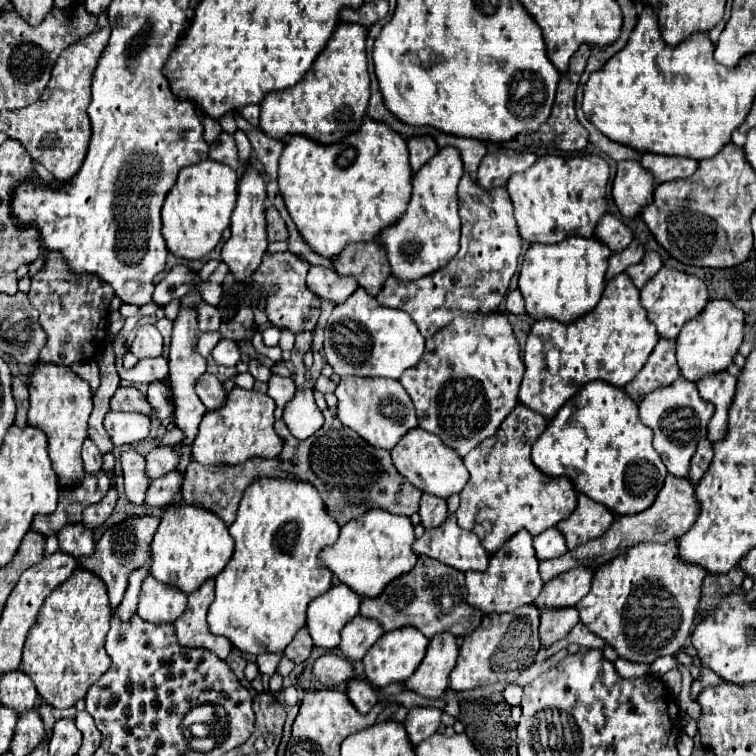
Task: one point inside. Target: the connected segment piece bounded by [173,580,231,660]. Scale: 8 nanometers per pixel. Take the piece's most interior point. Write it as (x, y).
(191, 629)

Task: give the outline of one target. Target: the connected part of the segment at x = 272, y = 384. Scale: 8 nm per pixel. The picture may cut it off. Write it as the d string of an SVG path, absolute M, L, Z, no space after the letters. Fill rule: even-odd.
M273 376L269 380L269 392L267 392L273 402L283 408L295 394L295 382L291 378L281 378L281 376Z

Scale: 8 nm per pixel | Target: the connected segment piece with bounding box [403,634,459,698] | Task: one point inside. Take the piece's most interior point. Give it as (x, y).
(431, 679)

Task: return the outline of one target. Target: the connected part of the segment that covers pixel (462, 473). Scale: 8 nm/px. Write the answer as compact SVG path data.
M417 428L413 432L409 430L409 434L405 434L405 438L391 452L391 458L393 458L397 472L409 484L413 484L421 492L439 496L443 500L447 500L451 494L459 494L469 478L469 472L465 470L463 460L457 454L453 454L453 450L443 446L443 442L435 434L429 434L421 428Z

